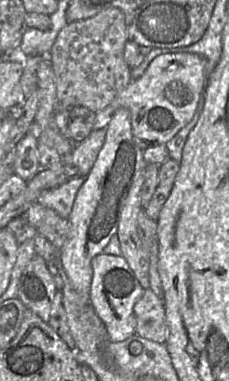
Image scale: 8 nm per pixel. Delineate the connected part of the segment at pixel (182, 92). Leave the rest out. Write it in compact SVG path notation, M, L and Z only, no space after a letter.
M195 53L159 55L140 78L132 80L111 104L97 112L96 118L109 123L118 109L125 108L131 115L134 141L141 150L154 145L165 145L192 120L209 78L206 75L206 65L206 59Z

